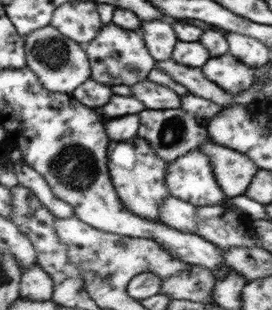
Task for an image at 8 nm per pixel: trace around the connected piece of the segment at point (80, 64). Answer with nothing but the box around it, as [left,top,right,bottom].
[24,25,91,94]

